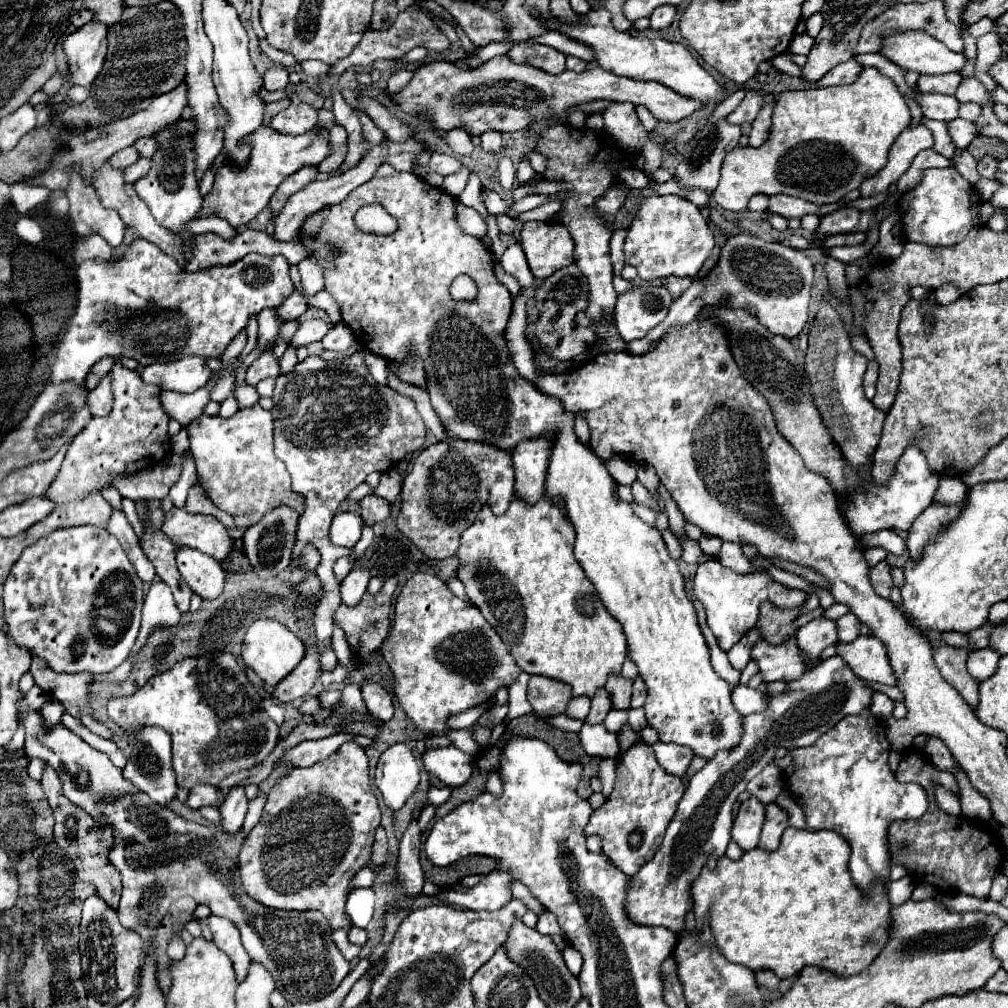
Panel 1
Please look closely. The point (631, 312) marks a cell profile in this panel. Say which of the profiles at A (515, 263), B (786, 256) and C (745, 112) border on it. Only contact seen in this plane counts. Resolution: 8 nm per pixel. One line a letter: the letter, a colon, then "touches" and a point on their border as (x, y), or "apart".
A: apart
B: touches (654, 327)
C: apart

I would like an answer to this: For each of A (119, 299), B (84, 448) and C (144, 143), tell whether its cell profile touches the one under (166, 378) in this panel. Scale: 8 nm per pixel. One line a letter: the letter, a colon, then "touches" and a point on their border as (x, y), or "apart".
A: touches (174, 360)
B: touches (150, 384)
C: apart

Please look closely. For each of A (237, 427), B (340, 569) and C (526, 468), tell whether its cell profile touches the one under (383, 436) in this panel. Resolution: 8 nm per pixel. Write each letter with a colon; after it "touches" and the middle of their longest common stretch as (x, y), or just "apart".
A: touches (284, 464)
B: touches (340, 558)
C: apart

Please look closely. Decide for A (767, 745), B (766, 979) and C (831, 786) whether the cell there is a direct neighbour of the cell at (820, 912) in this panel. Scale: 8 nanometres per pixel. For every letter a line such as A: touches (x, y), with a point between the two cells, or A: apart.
A: touches (699, 874)
B: touches (769, 970)
C: touches (848, 860)

